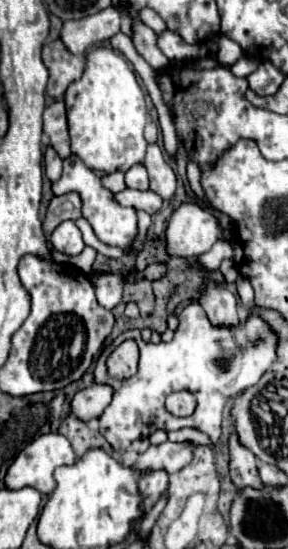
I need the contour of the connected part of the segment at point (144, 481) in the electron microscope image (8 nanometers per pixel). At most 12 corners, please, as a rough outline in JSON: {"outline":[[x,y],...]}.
{"outline":[[165,471],[137,475],[145,515],[167,489]]}

